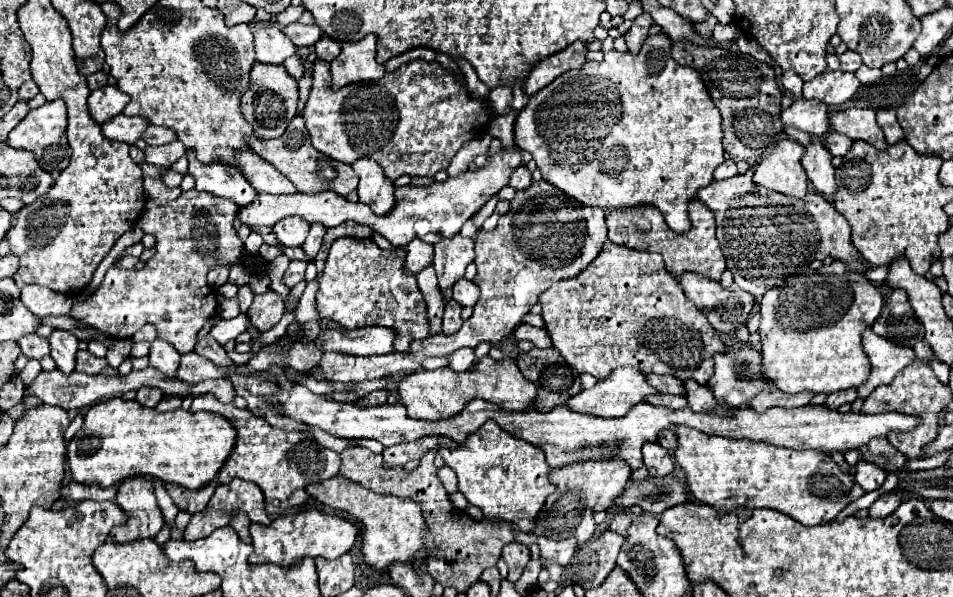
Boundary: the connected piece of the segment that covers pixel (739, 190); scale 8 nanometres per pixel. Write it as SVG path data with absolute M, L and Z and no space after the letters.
M752 170L722 182L714 180L698 190L698 200L714 212L716 236L726 266L742 290L762 296L778 286L780 280L792 274L804 274L812 260L824 260L826 256L848 262L860 272L870 266L852 244L848 220L824 196L810 192L804 200L794 200L794 204L770 204L768 194L768 188L752 180Z

